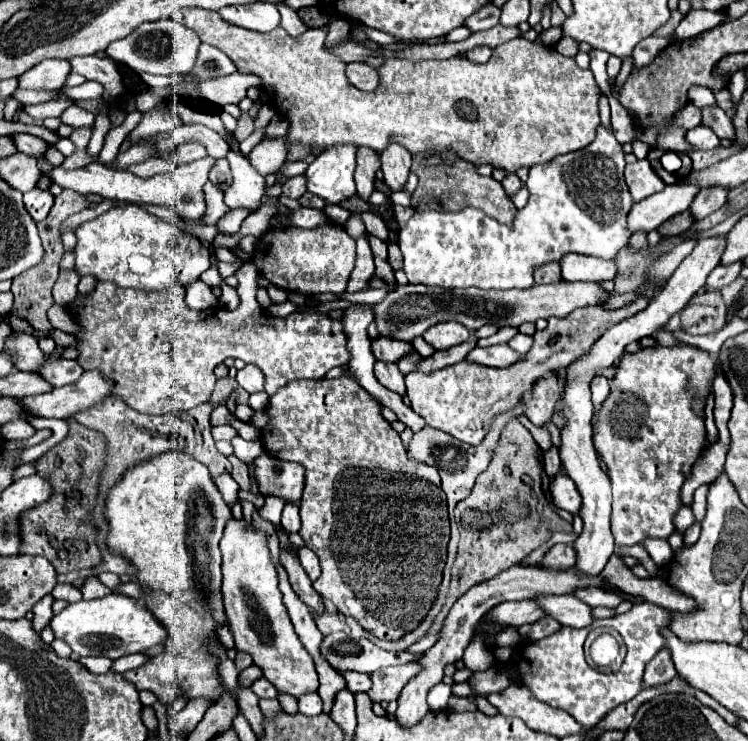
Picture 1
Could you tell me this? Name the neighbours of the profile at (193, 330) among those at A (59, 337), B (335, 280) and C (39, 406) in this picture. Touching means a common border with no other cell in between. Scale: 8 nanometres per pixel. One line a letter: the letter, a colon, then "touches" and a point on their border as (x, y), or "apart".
A: touches (75, 338)
B: touches (255, 268)
C: touches (103, 376)

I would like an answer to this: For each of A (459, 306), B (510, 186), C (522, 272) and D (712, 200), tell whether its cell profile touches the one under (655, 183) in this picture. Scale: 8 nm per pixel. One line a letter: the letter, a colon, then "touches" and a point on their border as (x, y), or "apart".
A: apart
B: apart
C: touches (627, 184)
D: apart

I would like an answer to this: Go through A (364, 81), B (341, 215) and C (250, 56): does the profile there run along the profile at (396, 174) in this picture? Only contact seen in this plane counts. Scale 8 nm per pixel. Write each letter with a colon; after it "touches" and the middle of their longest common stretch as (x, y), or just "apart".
A: apart
B: apart
C: touches (399, 144)

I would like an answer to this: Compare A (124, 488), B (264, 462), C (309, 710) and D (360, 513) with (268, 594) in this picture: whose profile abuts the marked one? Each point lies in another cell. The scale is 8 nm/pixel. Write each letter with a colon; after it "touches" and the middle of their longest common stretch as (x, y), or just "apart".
A: touches (221, 573)
B: apart
C: touches (307, 693)
D: apart

